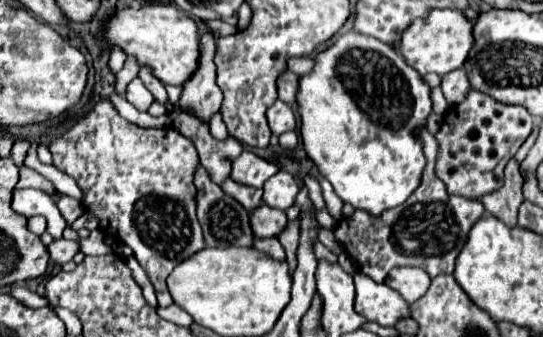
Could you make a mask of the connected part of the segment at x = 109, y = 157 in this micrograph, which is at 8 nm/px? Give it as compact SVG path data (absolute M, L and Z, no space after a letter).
M102 100L86 116L78 118L78 122L64 136L50 140L48 148L52 152L52 164L72 176L84 192L82 206L98 216L100 230L104 234L108 232L112 238L116 234L120 242L132 248L136 260L154 284L158 306L170 306L174 300L166 288L168 274L176 268L176 264L204 248L204 236L196 220L196 188L192 184L192 176L198 166L198 152L192 140L180 136L180 132L172 126L140 128L130 124L118 116L108 100Z

